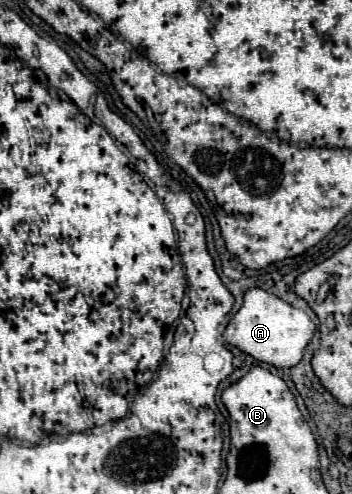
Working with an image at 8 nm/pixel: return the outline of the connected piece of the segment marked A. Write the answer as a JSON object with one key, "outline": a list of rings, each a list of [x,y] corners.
{"outline":[[[250,288],[244,294],[242,308],[228,322],[224,338],[228,344],[240,348],[262,364],[270,364],[276,368],[292,368],[302,360],[306,346],[314,338],[314,332],[316,326],[304,310],[290,306],[288,302],[262,288]]]}

